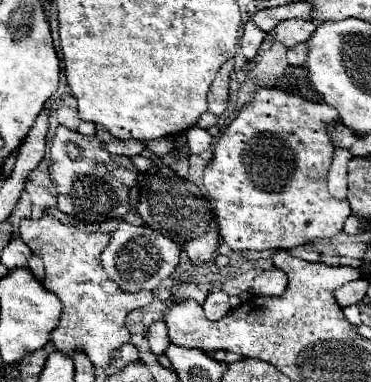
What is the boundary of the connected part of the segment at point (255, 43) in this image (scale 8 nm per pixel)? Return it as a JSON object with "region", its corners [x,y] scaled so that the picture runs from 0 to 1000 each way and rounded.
{"region":[[[679,55],[663,60],[658,71],[658,92],[652,92],[652,139],[663,154],[679,154],[690,144],[690,134],[701,128],[706,107],[712,107],[717,86],[706,86],[706,76],[695,76],[695,65],[685,65]]]}

